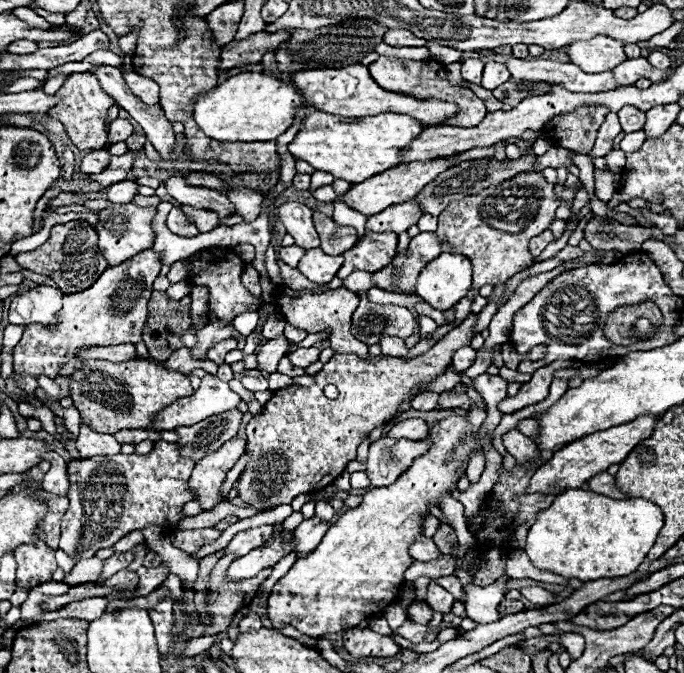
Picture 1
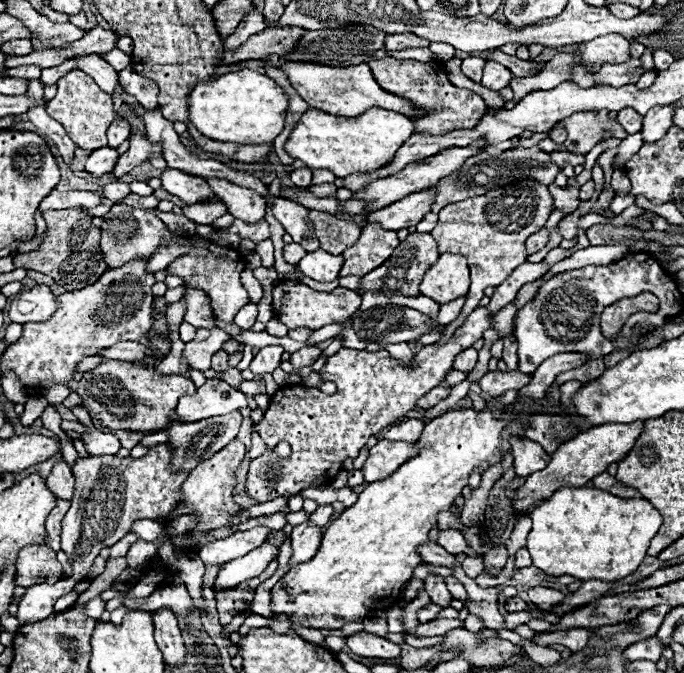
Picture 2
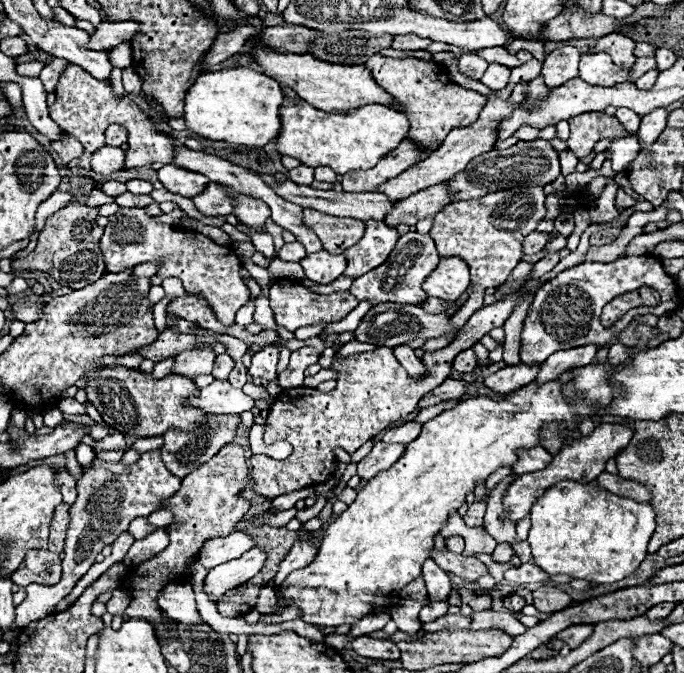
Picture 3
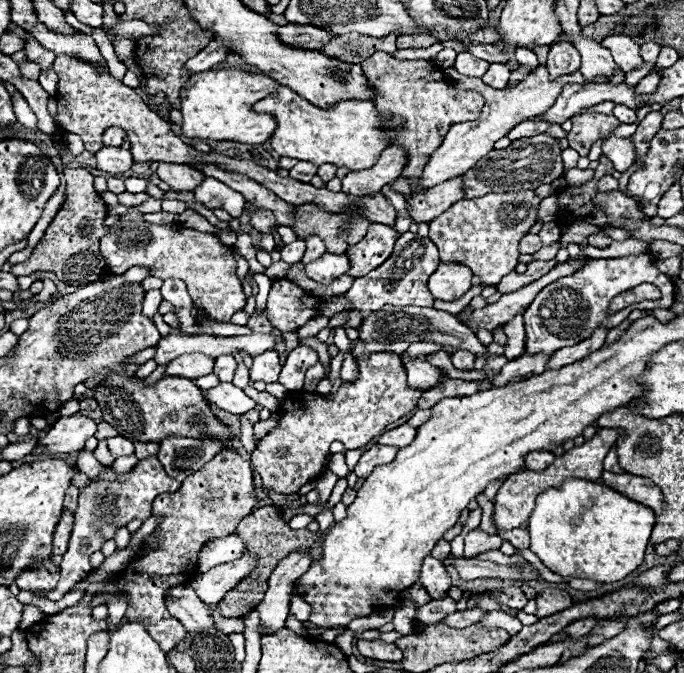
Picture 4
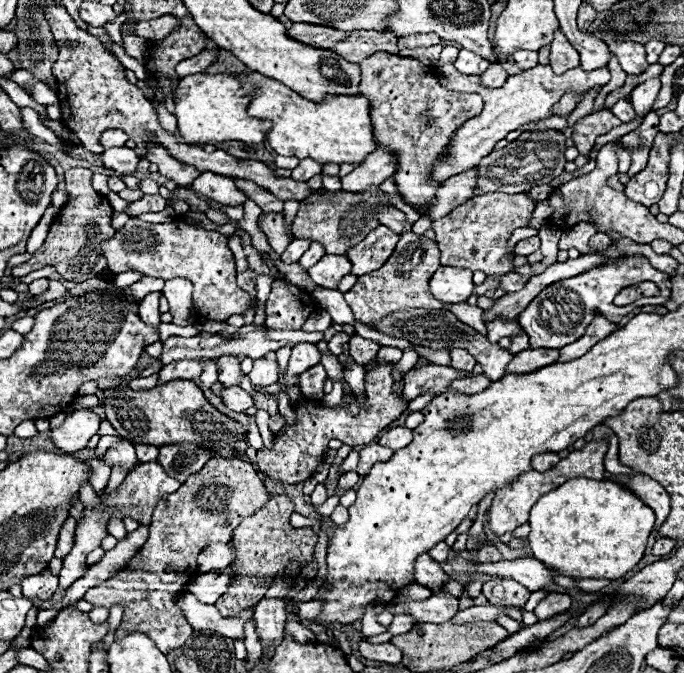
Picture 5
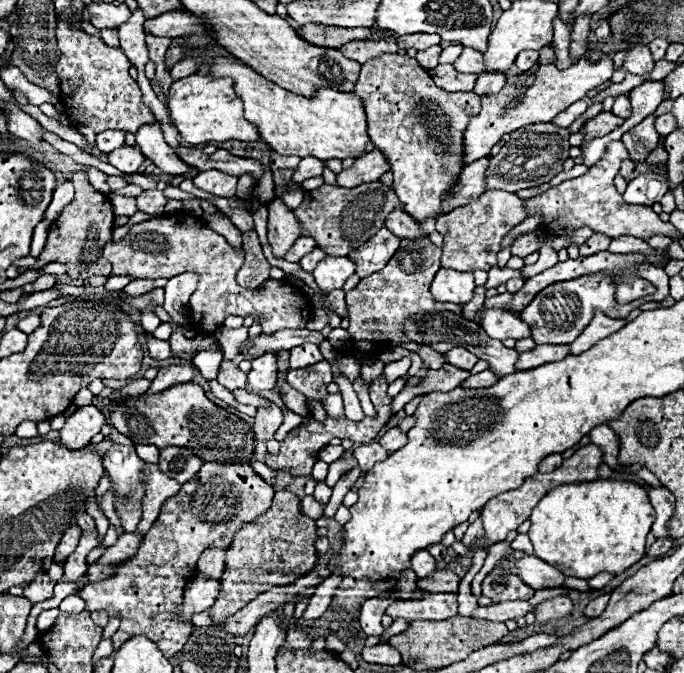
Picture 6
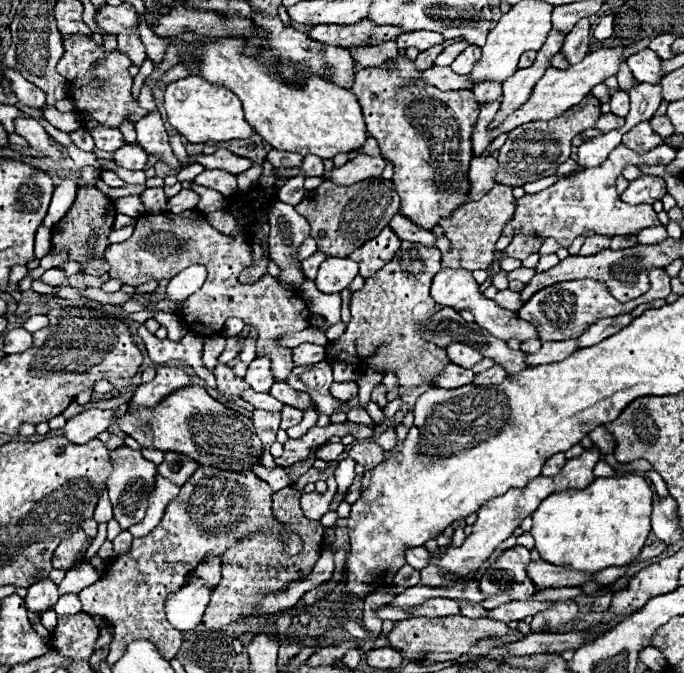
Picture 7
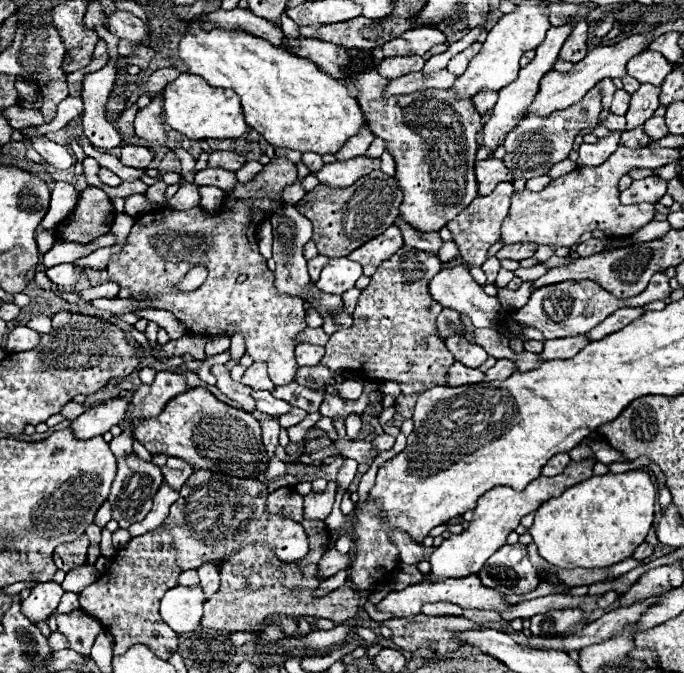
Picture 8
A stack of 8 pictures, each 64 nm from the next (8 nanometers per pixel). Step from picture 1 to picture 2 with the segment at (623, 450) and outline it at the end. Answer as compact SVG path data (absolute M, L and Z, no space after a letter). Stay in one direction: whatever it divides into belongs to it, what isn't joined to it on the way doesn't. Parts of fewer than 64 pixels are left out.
M636 420L630 424L596 426L596 428L590 428L586 432L580 432L572 440L560 444L560 448L550 456L548 466L540 472L530 474L526 478L524 486L520 486L516 490L516 500L514 500L516 514L524 514L526 508L530 508L536 500L548 498L550 494L554 494L556 490L560 490L564 486L584 486L596 474L604 472L612 462L620 462L620 458L624 458L628 454L628 450L632 450L636 438L644 432L644 422L646 420Z

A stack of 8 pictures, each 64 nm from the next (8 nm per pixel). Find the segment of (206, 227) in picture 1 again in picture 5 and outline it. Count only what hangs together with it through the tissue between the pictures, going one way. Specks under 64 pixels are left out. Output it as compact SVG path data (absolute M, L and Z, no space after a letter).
M202 172L192 184L192 190L226 206L242 206L246 202L246 196L240 190L236 190L232 178L214 172Z

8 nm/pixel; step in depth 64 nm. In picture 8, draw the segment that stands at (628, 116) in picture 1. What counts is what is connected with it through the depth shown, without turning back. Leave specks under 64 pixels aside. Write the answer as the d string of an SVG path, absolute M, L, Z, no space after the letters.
M616 90L610 112L618 114L618 116L624 116L628 112L628 102L630 102L630 94L624 94L624 90Z

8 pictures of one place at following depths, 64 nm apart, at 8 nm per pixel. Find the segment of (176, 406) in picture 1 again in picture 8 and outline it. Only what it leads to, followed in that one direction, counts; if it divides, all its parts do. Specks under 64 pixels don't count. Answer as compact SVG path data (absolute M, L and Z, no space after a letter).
M268 390L252 392L252 398L256 402L256 410L264 412L264 414L270 414L270 416L282 416L282 414L286 414L290 410L288 402L280 402Z

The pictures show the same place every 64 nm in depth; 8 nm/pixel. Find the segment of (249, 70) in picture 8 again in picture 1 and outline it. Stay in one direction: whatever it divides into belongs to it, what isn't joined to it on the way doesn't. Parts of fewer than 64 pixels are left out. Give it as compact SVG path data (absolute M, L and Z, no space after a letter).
M312 112L304 118L304 128L296 134L288 150L294 158L306 160L316 170L330 172L334 178L358 184L370 176L376 176L388 168L400 164L400 152L406 150L412 138L418 138L422 124L416 118L404 114L378 114L364 118L342 118L326 112Z

